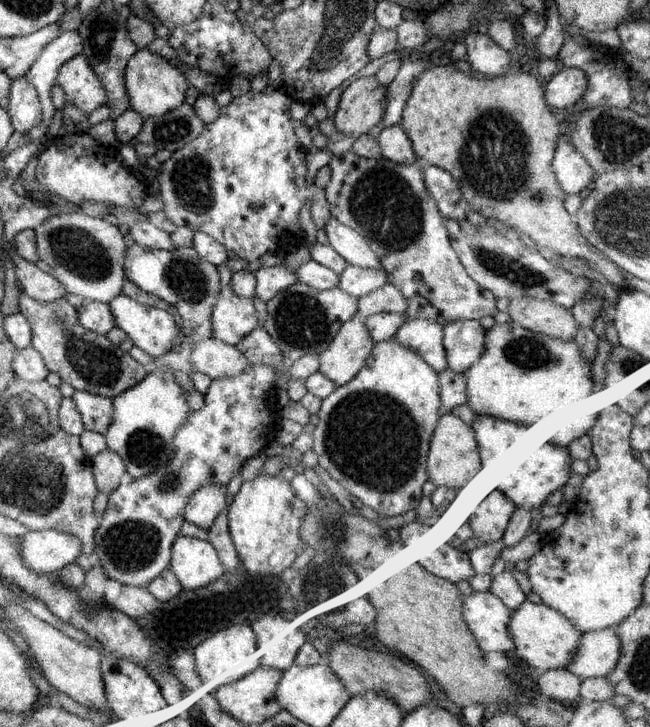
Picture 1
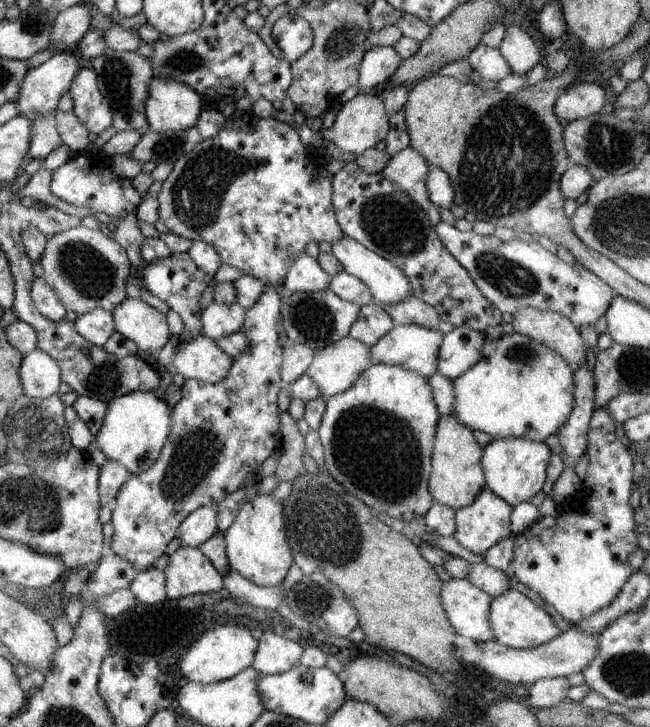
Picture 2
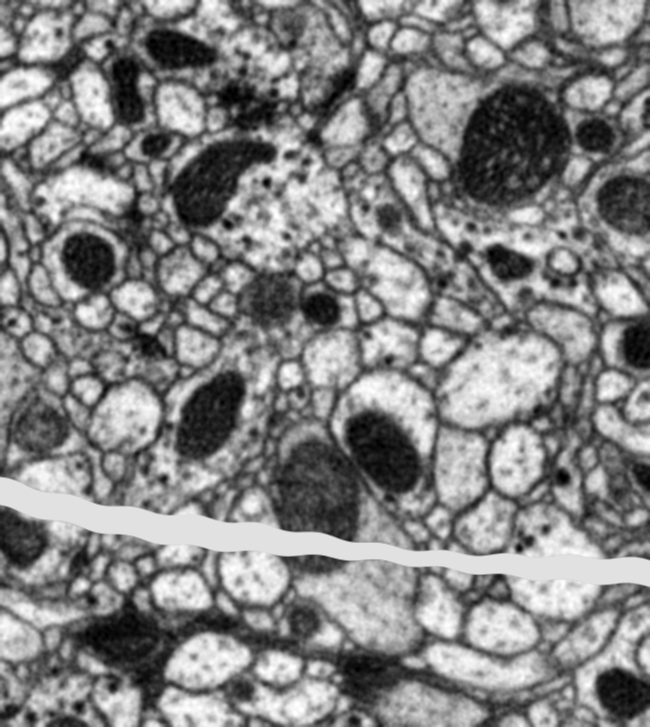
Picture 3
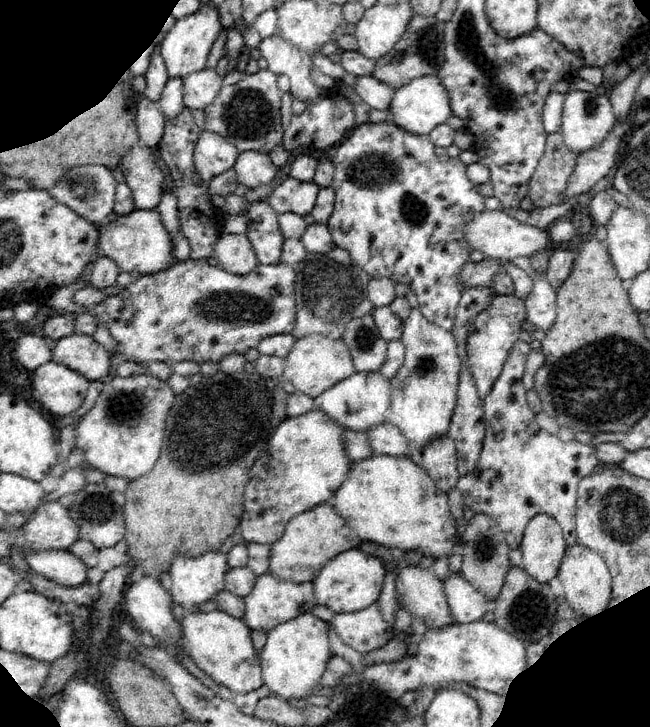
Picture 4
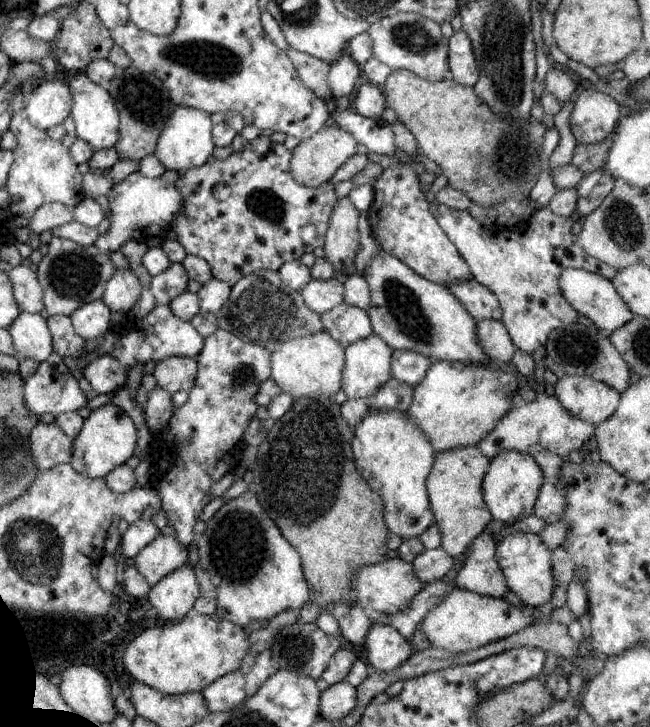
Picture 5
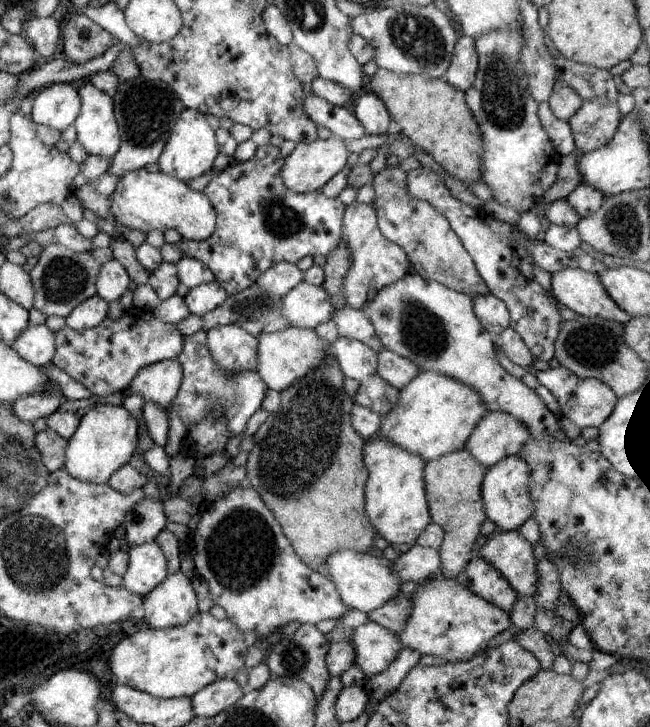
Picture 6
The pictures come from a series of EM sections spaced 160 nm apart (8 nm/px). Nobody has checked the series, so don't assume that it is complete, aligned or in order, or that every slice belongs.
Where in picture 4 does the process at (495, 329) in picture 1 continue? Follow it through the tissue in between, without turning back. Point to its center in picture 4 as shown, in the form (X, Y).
(392, 502)

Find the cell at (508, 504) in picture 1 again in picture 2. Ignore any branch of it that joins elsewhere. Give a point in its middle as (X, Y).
(486, 522)

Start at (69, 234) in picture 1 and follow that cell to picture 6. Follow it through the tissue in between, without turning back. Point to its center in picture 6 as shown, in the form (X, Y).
(63, 278)

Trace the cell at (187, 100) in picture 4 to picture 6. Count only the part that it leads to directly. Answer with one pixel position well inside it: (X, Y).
(14, 280)

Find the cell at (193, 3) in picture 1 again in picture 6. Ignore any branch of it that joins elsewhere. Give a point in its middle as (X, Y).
(152, 15)

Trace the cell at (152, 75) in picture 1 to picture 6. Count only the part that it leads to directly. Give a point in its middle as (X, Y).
(193, 148)

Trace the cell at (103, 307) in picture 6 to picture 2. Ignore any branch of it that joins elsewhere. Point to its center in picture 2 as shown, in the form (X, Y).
(97, 327)

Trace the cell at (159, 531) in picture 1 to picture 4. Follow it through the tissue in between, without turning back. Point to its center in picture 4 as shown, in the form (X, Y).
(194, 312)

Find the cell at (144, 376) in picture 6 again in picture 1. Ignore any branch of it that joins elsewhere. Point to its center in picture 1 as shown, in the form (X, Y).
(213, 357)

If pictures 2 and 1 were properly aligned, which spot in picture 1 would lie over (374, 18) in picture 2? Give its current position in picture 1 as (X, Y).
(367, 8)

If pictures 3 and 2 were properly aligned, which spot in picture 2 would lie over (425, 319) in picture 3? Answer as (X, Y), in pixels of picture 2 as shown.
(424, 328)

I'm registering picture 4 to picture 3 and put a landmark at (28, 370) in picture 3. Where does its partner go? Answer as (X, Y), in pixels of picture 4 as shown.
(126, 139)

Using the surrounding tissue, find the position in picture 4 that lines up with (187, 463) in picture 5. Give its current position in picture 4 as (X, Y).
(162, 316)

